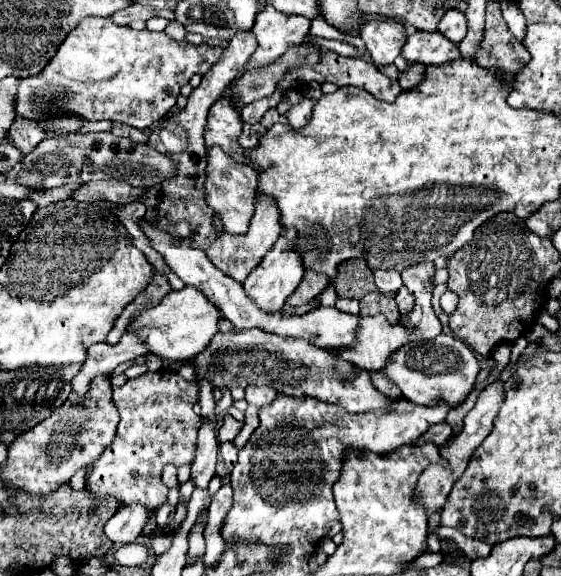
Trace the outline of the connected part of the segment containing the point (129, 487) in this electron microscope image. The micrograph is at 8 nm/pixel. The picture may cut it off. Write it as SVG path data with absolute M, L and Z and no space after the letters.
M158 370L158 374L148 372L114 388L114 404L122 420L112 444L102 452L100 460L88 468L86 490L98 500L114 496L120 504L144 504L148 508L144 532L152 532L156 526L156 510L164 504L168 494L168 488L160 478L162 466L188 464L196 452L196 436L202 424L202 418L192 410L196 402L196 382L188 382L180 374L166 370Z

